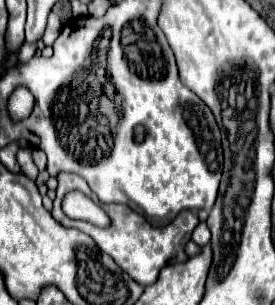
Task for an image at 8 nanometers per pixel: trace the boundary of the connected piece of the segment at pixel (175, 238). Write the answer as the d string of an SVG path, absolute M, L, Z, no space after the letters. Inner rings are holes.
M60 172L56 178L58 178L58 188L56 188L56 198L54 198L52 216L54 216L60 224L64 224L64 226L78 228L80 232L92 236L94 242L98 244L98 248L100 248L104 254L112 256L114 262L116 262L124 272L128 272L130 278L136 280L138 284L142 284L142 286L154 284L154 282L156 282L156 276L158 276L158 272L160 272L160 268L162 268L164 264L168 264L172 258L178 260L178 262L184 262L184 260L188 258L188 256L184 254L184 244L190 240L192 230L198 226L198 218L196 218L196 214L194 214L192 210L182 210L182 212L176 216L176 220L170 222L168 226L164 226L164 228L154 228L154 226L150 226L150 224L144 220L142 214L134 212L134 210L132 210L130 206L126 206L126 204L104 204L104 202L100 202L100 200L96 198L96 194L90 190L90 186L86 184L86 180L80 178L78 174ZM70 190L80 190L80 192L84 192L88 198L92 198L92 200L108 214L110 226L108 226L108 228L96 228L96 226L90 224L90 222L82 222L82 220L72 220L72 218L68 218L68 216L62 212L62 208L60 208L60 202L62 202L62 198L64 198L64 194L70 192Z

